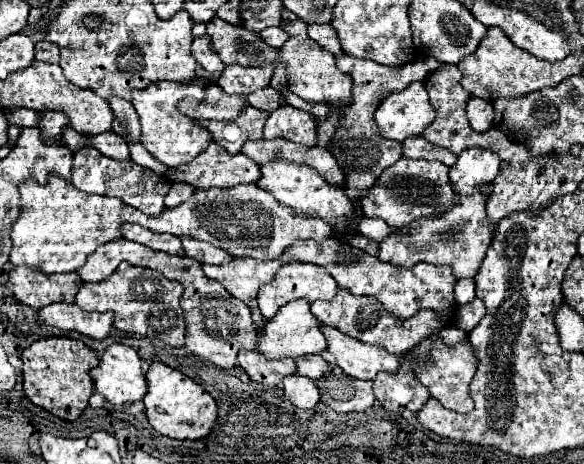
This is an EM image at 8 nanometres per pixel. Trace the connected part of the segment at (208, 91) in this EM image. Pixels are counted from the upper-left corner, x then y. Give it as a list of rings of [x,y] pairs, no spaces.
[[[213,81],[205,87],[205,99],[181,99],[177,103],[177,109],[187,117],[217,121],[233,121],[245,107],[245,95],[227,95]]]

